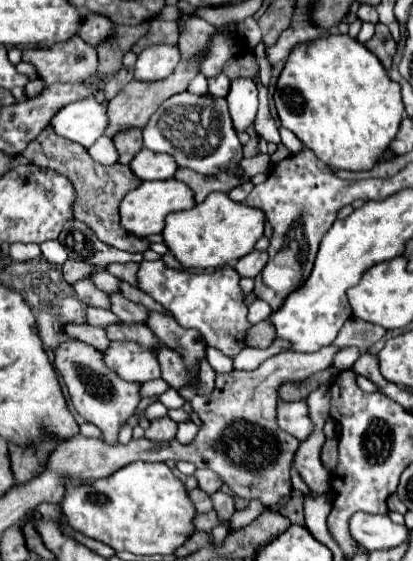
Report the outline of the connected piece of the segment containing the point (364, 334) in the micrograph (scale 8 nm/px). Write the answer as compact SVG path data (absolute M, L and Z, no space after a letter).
M359 318L347 320L343 328L339 330L339 336L335 338L335 346L357 346L361 352L365 352L369 346L379 342L385 336L385 328L379 328L375 324L365 324Z

